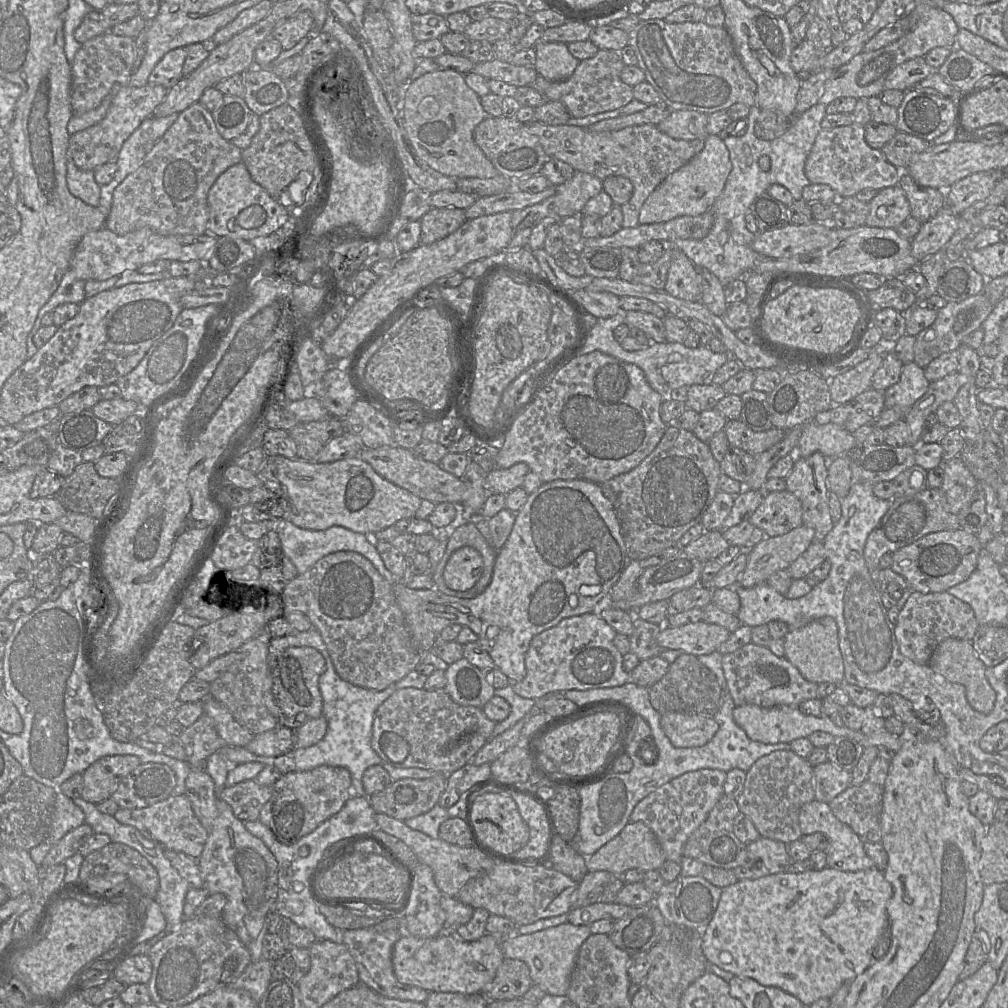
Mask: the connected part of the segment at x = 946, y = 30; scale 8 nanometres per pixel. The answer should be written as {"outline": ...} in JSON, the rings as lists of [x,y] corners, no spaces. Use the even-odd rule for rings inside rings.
{"outline":[[[923,3],[917,5],[908,16],[910,28],[903,37],[878,50],[861,52],[848,63],[836,69],[825,82],[819,102],[827,106],[839,97],[856,99],[877,97],[885,89],[884,81],[886,77],[899,64],[916,57],[923,57],[936,47],[956,47],[956,35],[959,28],[952,16],[941,8],[932,3]]]}

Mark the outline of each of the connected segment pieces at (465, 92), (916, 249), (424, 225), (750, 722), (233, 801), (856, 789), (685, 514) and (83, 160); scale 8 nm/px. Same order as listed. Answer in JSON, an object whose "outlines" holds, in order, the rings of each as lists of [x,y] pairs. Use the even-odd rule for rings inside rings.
{"outlines":[[[[452,69],[426,73],[403,88],[402,118],[408,139],[417,156],[432,169],[453,179],[488,179],[498,175],[497,169],[474,141],[474,130],[489,116],[478,96],[465,82],[464,75]]],[[[945,206],[934,218],[921,224],[918,234],[911,240],[913,257],[920,262],[939,252],[958,227],[959,217]]],[[[431,208],[420,220],[420,244],[431,244],[447,237],[466,220],[465,209]]],[[[754,704],[735,706],[733,717],[737,725],[744,730],[750,739],[765,744],[790,743],[798,738],[809,737],[815,731],[824,731],[832,734],[834,737],[841,736],[853,739],[864,748],[870,746],[884,746],[893,752],[897,752],[902,745],[902,741],[898,735],[891,734],[886,730],[867,735],[850,729],[847,726],[837,726],[831,721],[829,716],[823,714],[821,716],[803,714],[797,706],[778,705],[773,707],[761,707]]],[[[254,779],[225,786],[218,791],[218,797],[231,807],[242,822],[258,820],[261,808],[271,796],[272,787],[261,785]]],[[[867,780],[848,787],[829,802],[829,807],[838,820],[864,838],[870,830],[880,826],[883,794],[882,786]]],[[[664,399],[660,416],[667,428],[656,448],[634,469],[599,484],[604,496],[611,502],[617,515],[621,535],[630,560],[642,561],[676,546],[679,539],[693,526],[700,524],[719,491],[720,464],[714,458],[708,443],[698,439],[692,431],[670,426],[684,411],[685,402]]],[[[150,83],[142,87],[121,85],[103,120],[70,136],[67,158],[71,157],[78,168],[87,171],[94,171],[97,167],[108,162],[116,162],[125,140],[145,119],[152,116],[167,93],[168,89],[162,85]]]]}

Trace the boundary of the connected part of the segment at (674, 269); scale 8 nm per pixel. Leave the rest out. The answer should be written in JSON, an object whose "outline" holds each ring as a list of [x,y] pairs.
{"outline":[[[677,248],[672,257],[664,290],[671,296],[689,301],[701,301],[701,276],[693,262]]]}

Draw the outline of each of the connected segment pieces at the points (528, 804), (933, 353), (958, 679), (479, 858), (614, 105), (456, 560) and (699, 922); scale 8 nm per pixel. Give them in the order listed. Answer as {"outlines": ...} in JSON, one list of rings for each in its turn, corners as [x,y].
{"outlines":[[[[510,792],[519,812],[529,827],[530,835],[527,844],[519,851],[512,853],[516,857],[543,857],[552,844],[550,824],[546,808],[536,799]]],[[[984,291],[971,296],[961,302],[948,302],[937,311],[935,322],[928,328],[922,330],[915,338],[914,361],[925,368],[932,360],[943,353],[957,351],[965,342],[966,337],[973,331],[981,328],[982,323],[993,310],[994,305],[989,301]]],[[[947,638],[934,649],[928,666],[947,680],[965,686],[966,699],[977,712],[988,714],[994,707],[996,694],[986,678],[985,664],[977,657],[971,641],[957,638]]],[[[376,813],[375,820],[385,833],[403,841],[416,855],[418,862],[429,866],[434,875],[434,881],[441,893],[456,897],[458,891],[470,879],[489,872],[494,860],[490,859],[475,847],[460,847],[450,844],[440,838],[430,836],[408,827],[403,821],[392,818],[383,813]]],[[[599,49],[595,56],[581,60],[568,79],[552,81],[544,97],[546,100],[563,103],[574,118],[621,108],[634,99],[633,88],[620,78],[624,66],[620,51]]],[[[470,546],[455,550],[443,568],[448,588],[463,592],[470,590],[480,579],[484,569],[481,554]]],[[[703,876],[679,877],[665,883],[654,897],[654,903],[668,925],[694,928],[704,933],[717,909],[722,889],[708,882]]]]}

